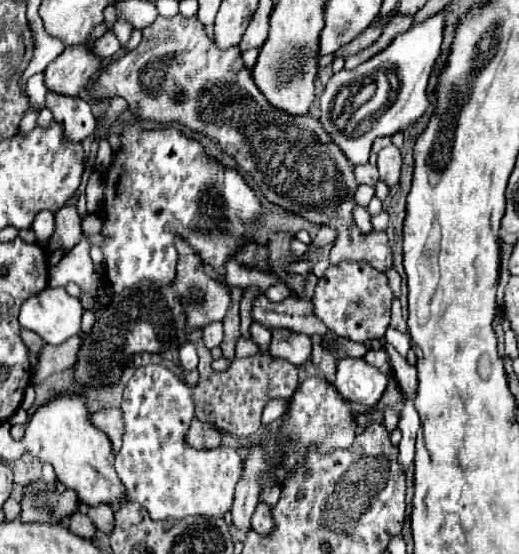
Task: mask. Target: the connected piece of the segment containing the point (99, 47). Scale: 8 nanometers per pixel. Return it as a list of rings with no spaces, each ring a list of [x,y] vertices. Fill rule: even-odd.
[[[107,30],[107,32],[105,32],[105,34],[95,42],[93,52],[95,52],[97,56],[101,56],[101,58],[105,58],[105,60],[109,60],[115,52],[119,52],[119,48],[121,48],[121,44],[119,44],[119,40],[117,40],[115,32],[113,32],[113,30]]]

